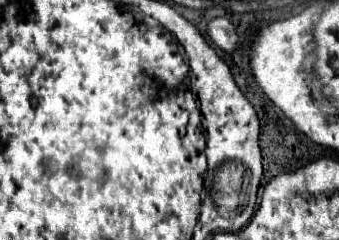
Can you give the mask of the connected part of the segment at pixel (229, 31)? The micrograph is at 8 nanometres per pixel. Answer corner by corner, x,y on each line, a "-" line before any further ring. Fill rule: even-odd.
213,18
207,24
207,34
213,40
213,44
225,52
233,52
237,46
237,32
227,18

